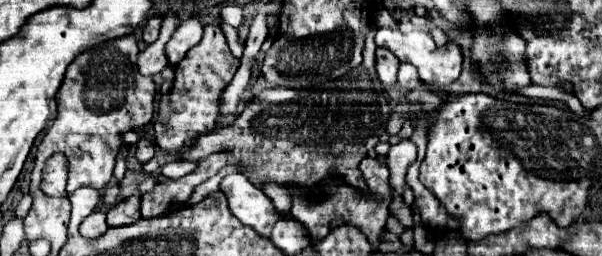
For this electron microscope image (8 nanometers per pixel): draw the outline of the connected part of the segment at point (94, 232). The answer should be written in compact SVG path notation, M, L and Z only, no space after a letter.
M102 209L92 211L92 213L80 223L80 235L86 237L86 239L96 239L96 237L104 235L106 231L108 231L106 211L102 211Z

